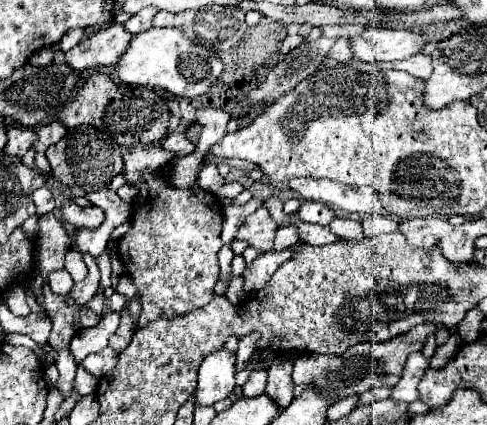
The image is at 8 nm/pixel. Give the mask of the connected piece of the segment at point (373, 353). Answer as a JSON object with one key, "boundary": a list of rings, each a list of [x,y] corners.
{"boundary":[[[420,324],[414,326],[412,330],[408,330],[402,336],[396,336],[388,342],[370,342],[366,348],[362,346],[352,346],[346,354],[342,356],[324,356],[324,354],[304,354],[294,362],[294,384],[316,384],[320,388],[336,388],[340,392],[338,400],[350,394],[364,394],[370,388],[378,388],[378,386],[394,386],[398,384],[406,358],[410,352],[420,352],[428,340],[430,334],[436,334],[436,330],[446,328],[446,326],[436,326],[432,324]]]}

